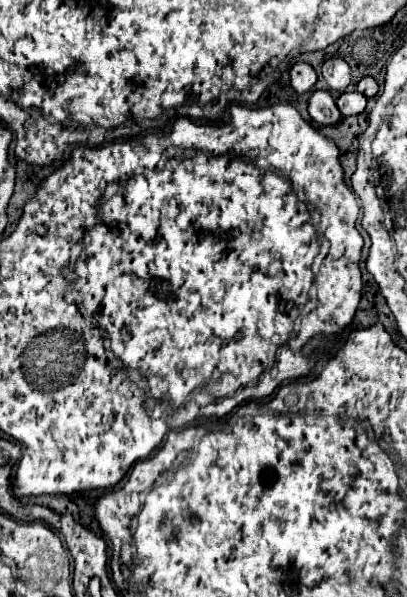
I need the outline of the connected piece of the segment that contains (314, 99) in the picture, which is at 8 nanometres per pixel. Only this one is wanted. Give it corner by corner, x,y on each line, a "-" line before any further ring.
316,89
308,99
308,113
318,125
334,125
342,117
332,95
322,89

